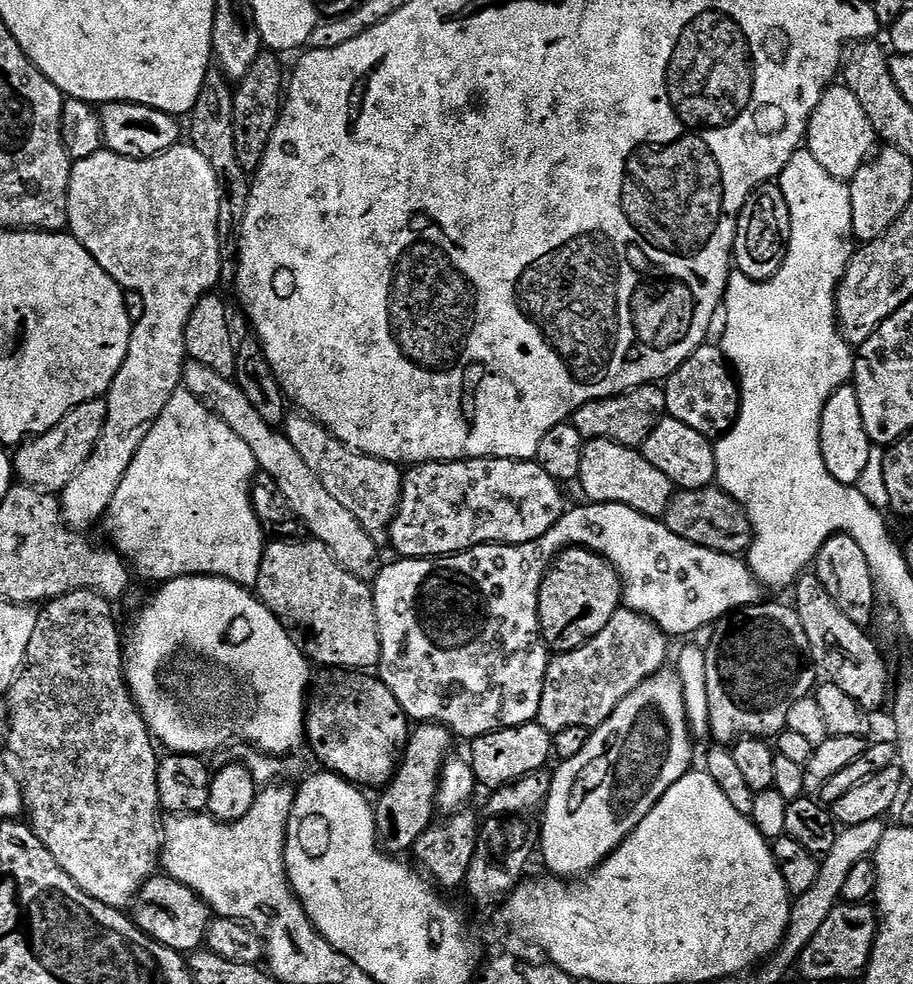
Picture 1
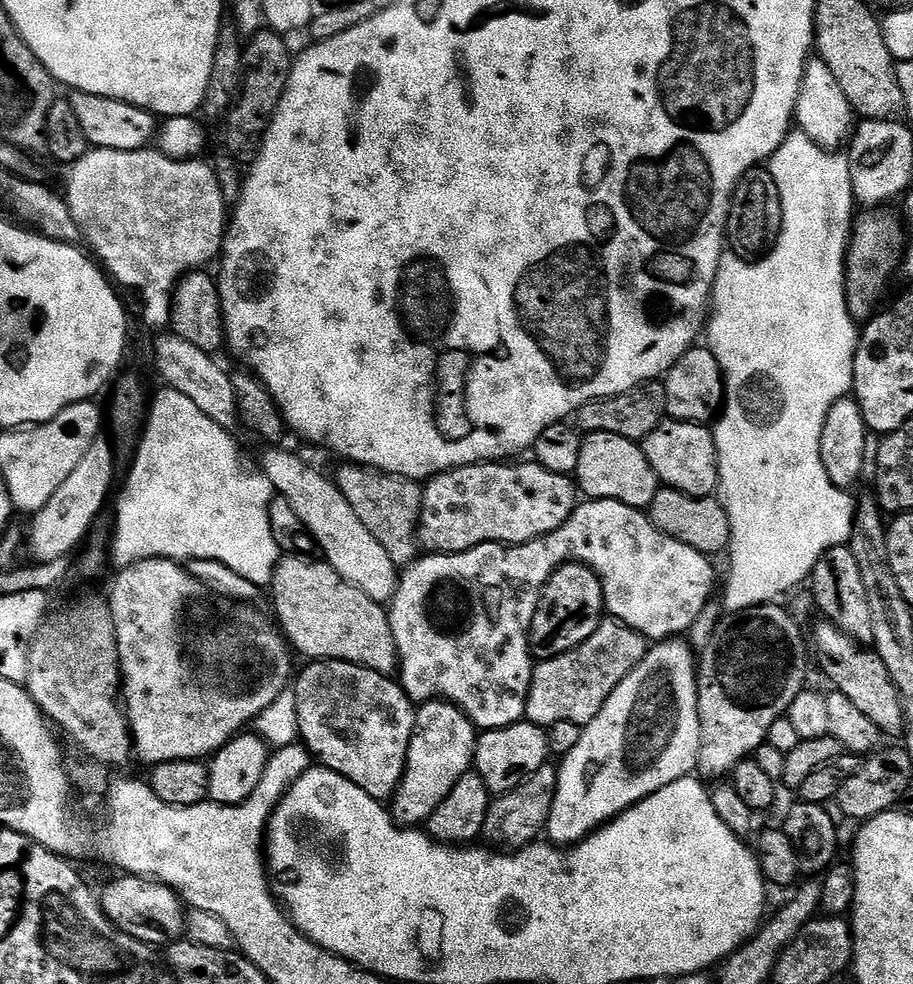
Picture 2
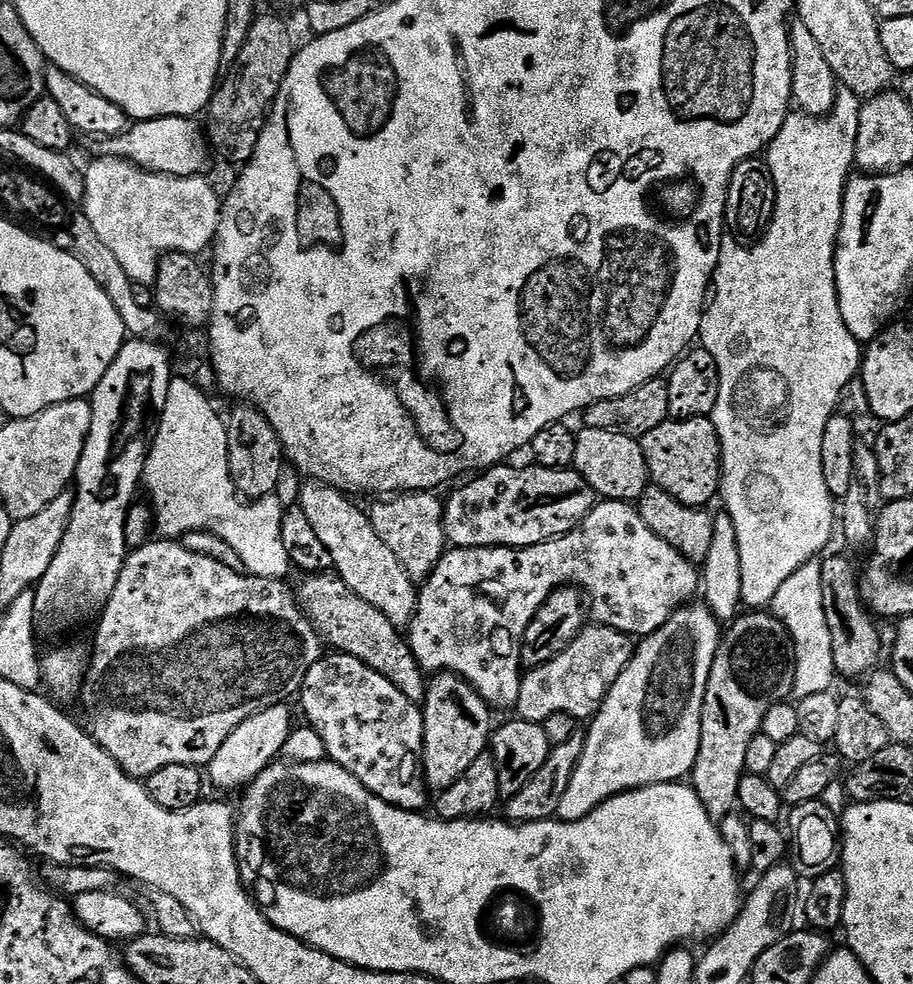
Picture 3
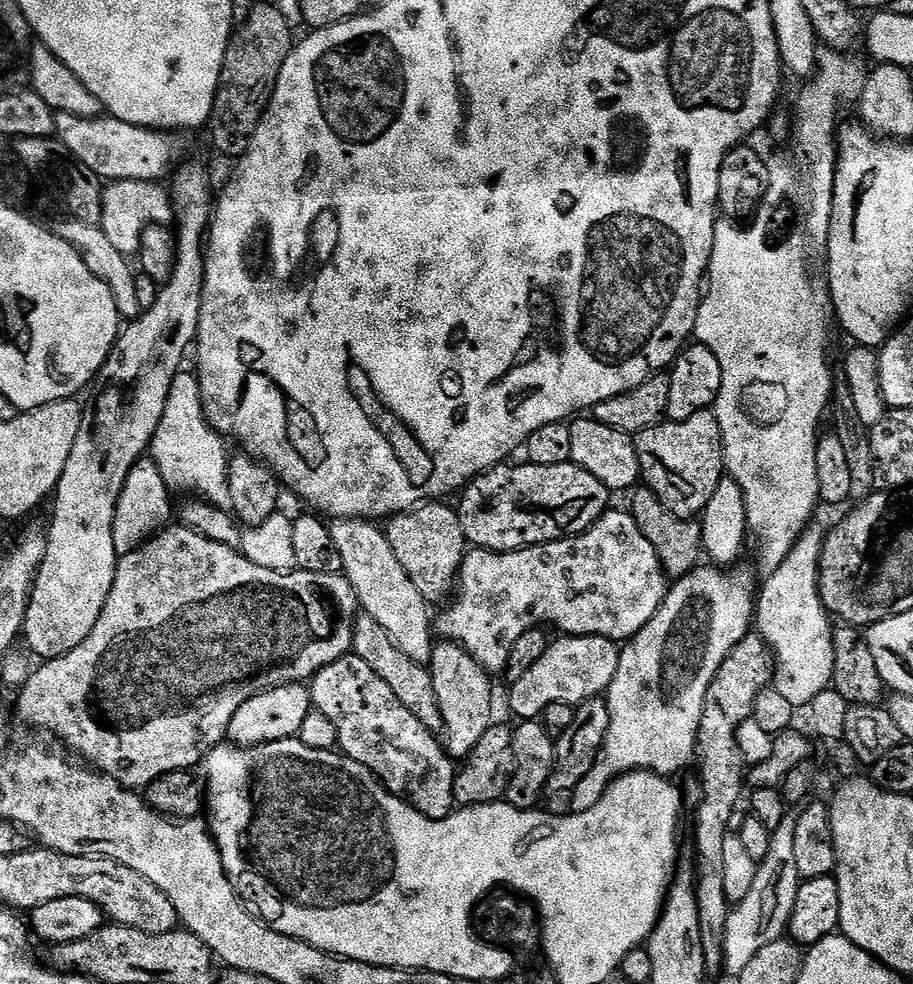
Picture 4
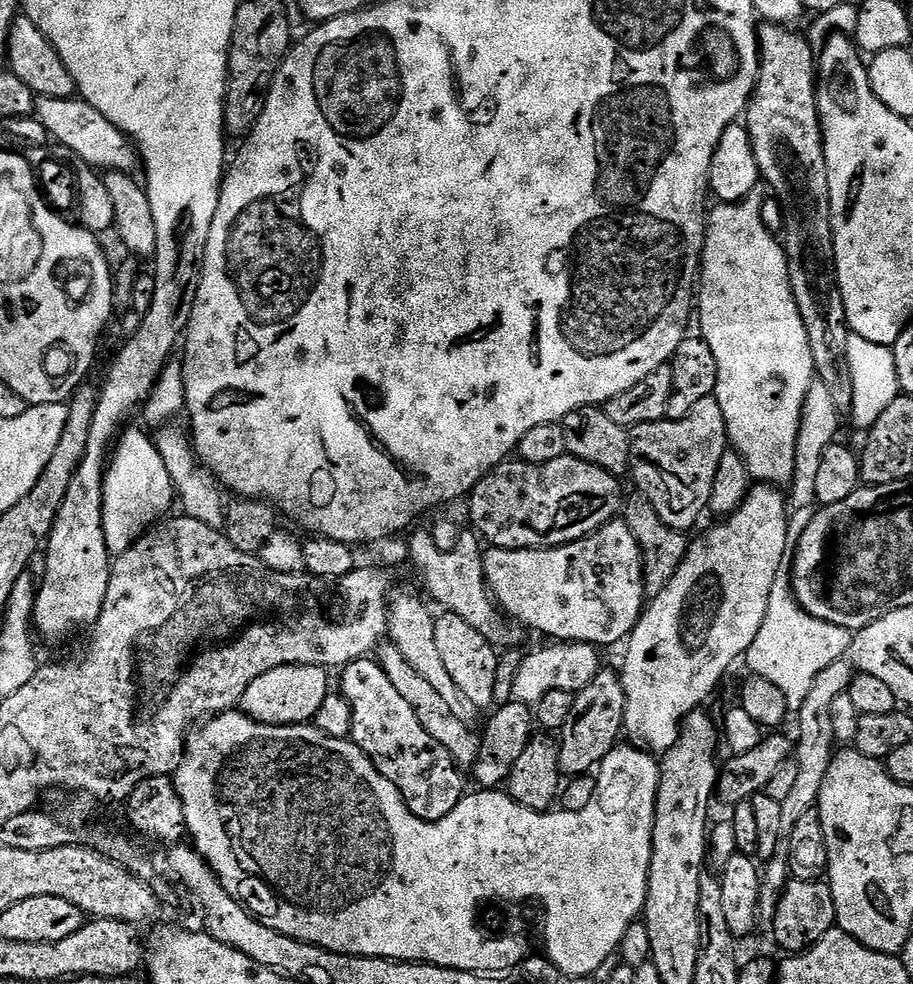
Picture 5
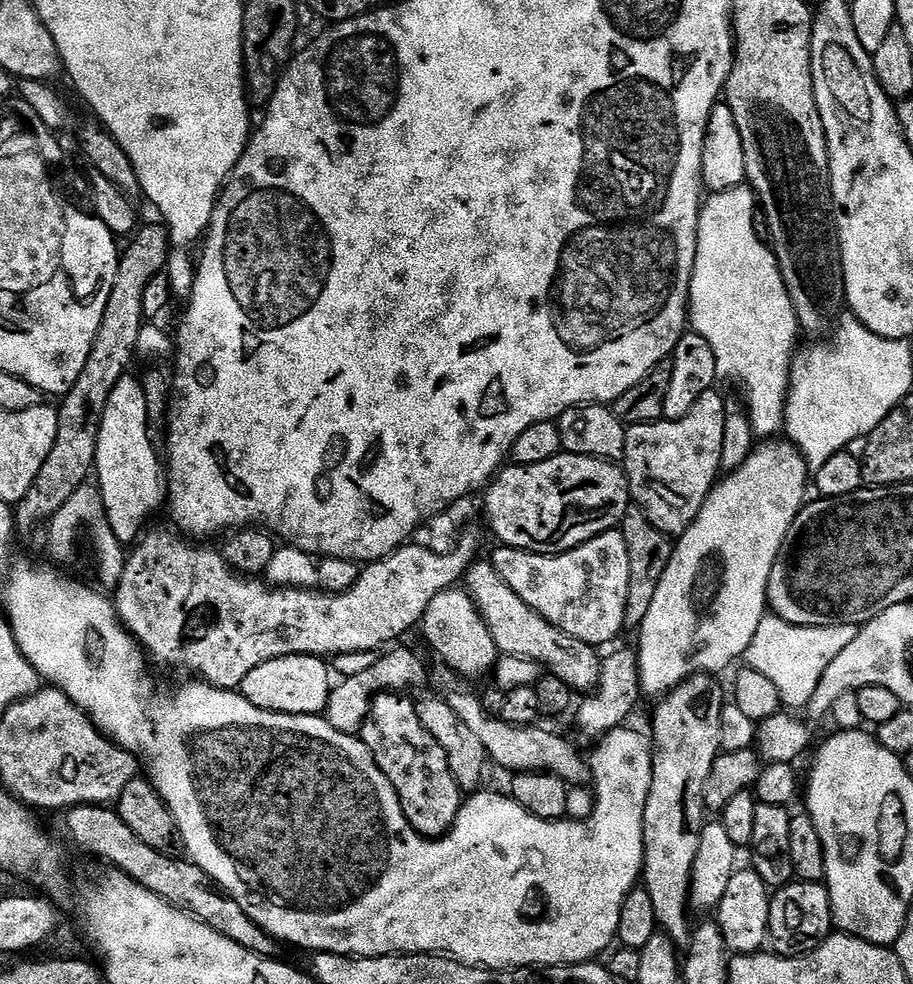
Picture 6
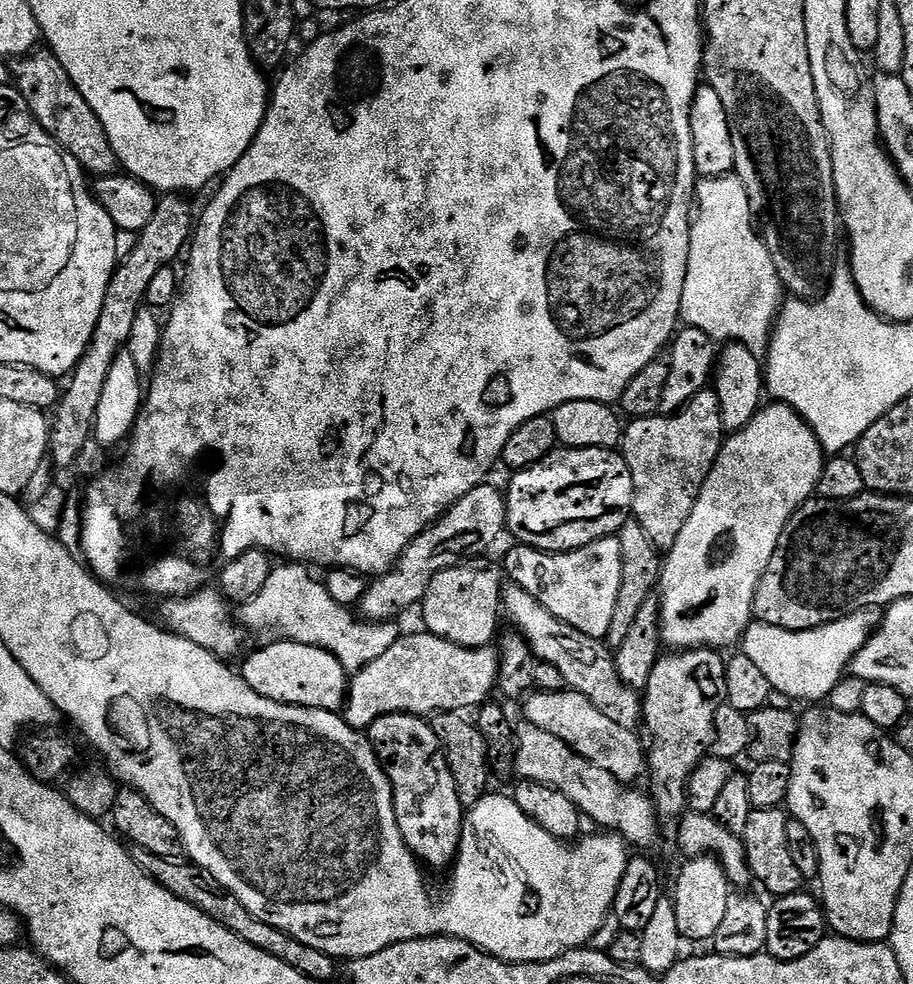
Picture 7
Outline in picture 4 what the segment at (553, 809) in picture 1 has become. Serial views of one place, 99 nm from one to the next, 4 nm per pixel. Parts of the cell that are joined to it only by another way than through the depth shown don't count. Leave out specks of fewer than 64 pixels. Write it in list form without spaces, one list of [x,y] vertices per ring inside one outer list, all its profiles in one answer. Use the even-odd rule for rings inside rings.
[[[701,566],[669,587],[654,618],[650,618],[650,622],[642,626],[638,635],[623,645],[618,674],[614,674],[614,682],[606,693],[610,730],[604,739],[604,749],[600,751],[599,760],[590,774],[586,774],[586,778],[582,778],[582,782],[578,782],[570,794],[572,812],[585,812],[593,808],[608,785],[625,772],[654,772],[661,778],[667,778],[682,771],[691,760],[693,763],[698,752],[706,690],[710,690],[710,682],[714,682],[714,674],[718,674],[718,666],[722,666],[726,654],[730,654],[730,650],[734,650],[734,646],[738,646],[738,642],[749,635],[754,624],[754,605],[757,599],[758,584],[740,566],[731,570]]]

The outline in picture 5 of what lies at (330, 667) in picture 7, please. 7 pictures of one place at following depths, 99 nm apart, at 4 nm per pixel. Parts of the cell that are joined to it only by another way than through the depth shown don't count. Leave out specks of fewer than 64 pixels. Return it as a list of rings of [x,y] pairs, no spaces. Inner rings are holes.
[[[295,664],[275,668],[262,674],[262,678],[254,678],[254,682],[246,686],[246,694],[242,694],[238,705],[239,711],[263,724],[309,723],[330,694],[328,676],[329,673],[318,666]]]

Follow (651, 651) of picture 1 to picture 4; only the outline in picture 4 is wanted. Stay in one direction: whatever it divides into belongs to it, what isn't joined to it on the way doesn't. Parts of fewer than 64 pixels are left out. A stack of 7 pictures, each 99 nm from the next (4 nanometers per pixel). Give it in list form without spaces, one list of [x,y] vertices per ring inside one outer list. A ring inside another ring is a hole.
[[[567,634],[553,639],[548,645],[546,654],[522,674],[520,680],[515,681],[512,687],[512,700],[520,704],[521,721],[536,720],[543,717],[546,706],[551,704],[571,704],[573,706],[584,703],[585,700],[594,700],[603,697],[608,687],[614,682],[614,674],[618,674],[618,662],[622,651],[621,645],[605,636],[570,636]]]

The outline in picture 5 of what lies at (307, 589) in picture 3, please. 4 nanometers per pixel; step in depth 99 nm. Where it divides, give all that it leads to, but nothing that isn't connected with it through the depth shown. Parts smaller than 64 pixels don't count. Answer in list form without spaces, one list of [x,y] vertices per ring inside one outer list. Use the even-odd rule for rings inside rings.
[[[381,643],[378,648],[379,652],[380,668],[386,674],[386,678],[390,680],[391,685],[394,686],[394,690],[398,690],[403,701],[410,706],[410,710],[414,710],[414,714],[418,714],[418,722],[422,722],[426,734],[430,734],[430,738],[434,738],[434,742],[446,746],[446,750],[452,755],[452,759],[456,761],[457,765],[472,765],[476,761],[480,742],[477,733],[472,733],[460,721],[461,713],[457,709],[451,708],[442,698],[442,694],[438,694],[438,690],[434,690],[434,686],[430,686],[430,682],[426,682],[426,678],[422,678],[422,674],[418,674],[418,670],[414,670],[414,666],[410,666],[410,662],[406,662],[406,658],[394,644]]]

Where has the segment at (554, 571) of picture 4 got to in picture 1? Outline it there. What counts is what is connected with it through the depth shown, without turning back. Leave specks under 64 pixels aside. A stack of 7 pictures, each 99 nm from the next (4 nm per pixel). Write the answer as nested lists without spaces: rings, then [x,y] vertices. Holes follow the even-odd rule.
[[[583,503],[578,505],[577,508],[569,507],[564,516],[558,518],[558,522],[554,522],[554,526],[550,526],[550,530],[546,530],[546,534],[542,534],[542,538],[534,538],[534,542],[526,542],[525,544],[480,544],[476,548],[468,548],[464,552],[455,552],[452,556],[434,556],[431,560],[400,558],[395,561],[397,564],[386,566],[384,564],[377,571],[372,588],[372,597],[374,598],[374,610],[378,622],[378,634],[380,635],[378,675],[381,682],[390,686],[390,694],[394,694],[394,698],[398,698],[398,706],[402,706],[402,710],[408,715],[409,721],[443,724],[453,737],[465,736],[465,741],[468,742],[475,740],[482,734],[490,734],[503,728],[513,728],[535,721],[550,659],[550,650],[540,638],[538,594],[544,581],[544,575],[548,573],[548,567],[556,559],[556,555],[559,552],[566,551],[567,548],[573,546],[589,548],[592,552],[597,552],[604,560],[611,561],[612,568],[620,579],[623,607],[630,608],[633,612],[641,612],[647,620],[652,620],[653,623],[657,624],[664,631],[664,635],[669,638],[688,636],[691,632],[698,631],[699,628],[706,627],[705,629],[707,629],[709,626],[715,625],[717,620],[727,616],[729,612],[738,608],[746,608],[761,599],[761,585],[740,556],[727,556],[721,552],[706,550],[702,546],[694,546],[694,542],[686,542],[686,538],[678,538],[678,534],[674,534],[674,530],[670,530],[664,525],[663,519],[638,514],[638,510],[630,510],[630,506]]]

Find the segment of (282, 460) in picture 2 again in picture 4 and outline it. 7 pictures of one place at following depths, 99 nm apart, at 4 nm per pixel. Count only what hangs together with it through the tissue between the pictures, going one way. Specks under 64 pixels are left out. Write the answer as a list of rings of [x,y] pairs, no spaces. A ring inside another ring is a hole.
[[[357,518],[338,520],[331,525],[334,546],[338,546],[338,554],[342,554],[343,575],[348,577],[352,589],[355,590],[357,603],[368,615],[390,634],[394,646],[414,658],[414,662],[427,665],[432,658],[434,647],[434,630],[429,603],[415,589],[414,582],[398,562],[390,546],[385,531],[375,523]]]

